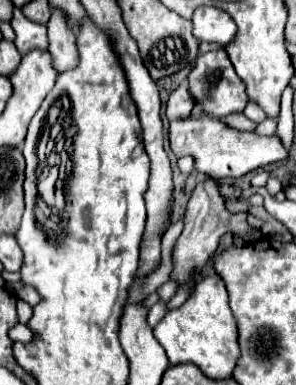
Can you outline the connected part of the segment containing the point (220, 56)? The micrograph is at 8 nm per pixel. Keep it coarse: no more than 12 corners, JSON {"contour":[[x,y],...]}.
{"contour":[[225,50],[199,54],[189,90],[211,116],[243,112]]}

